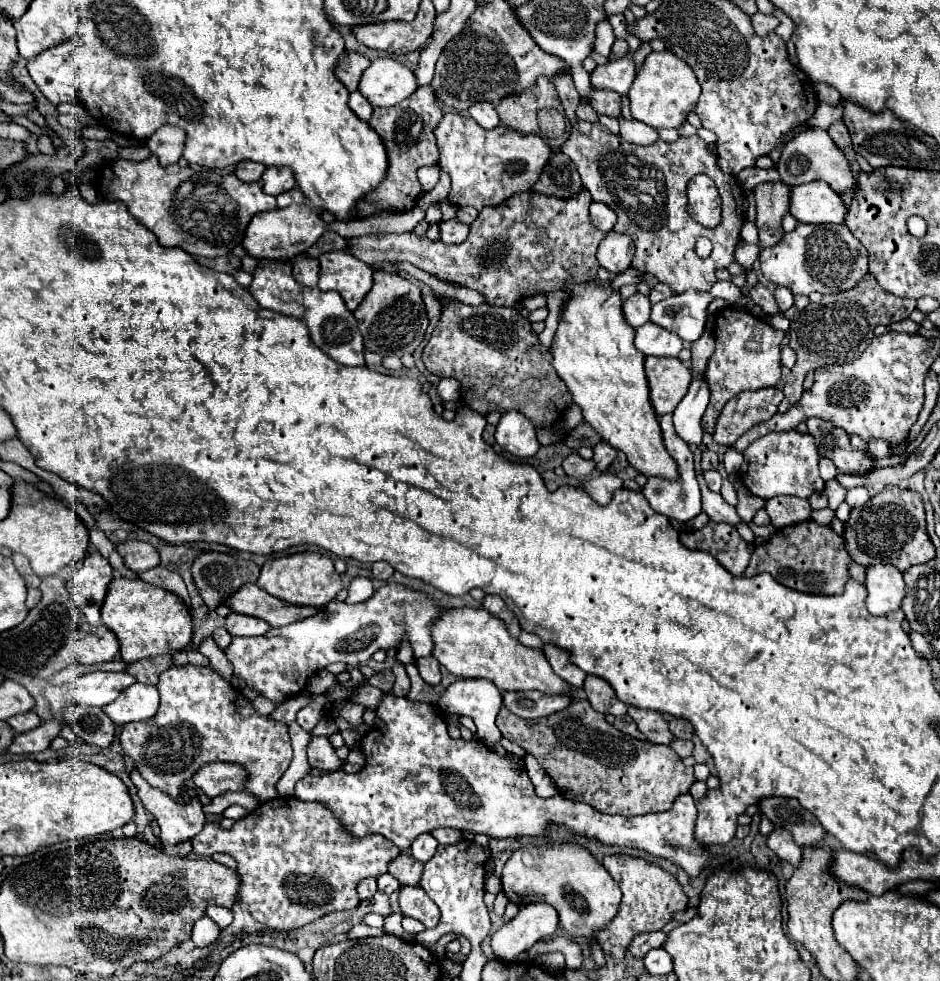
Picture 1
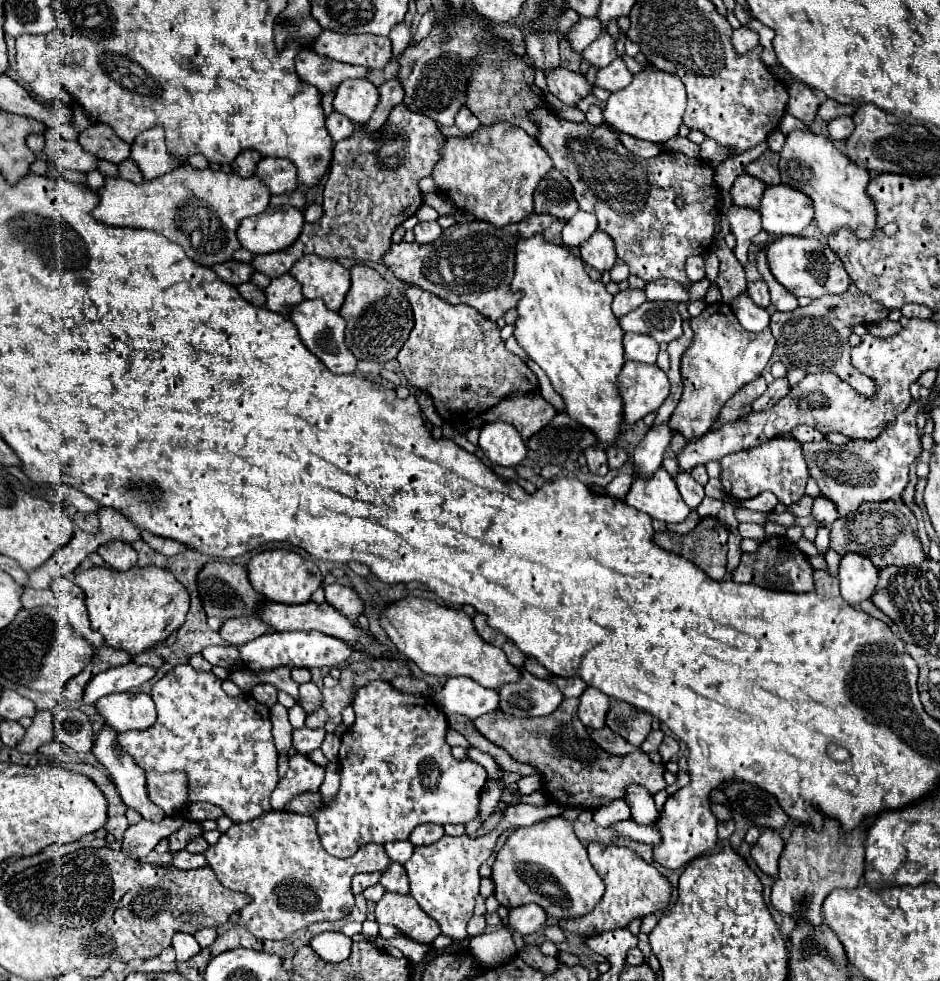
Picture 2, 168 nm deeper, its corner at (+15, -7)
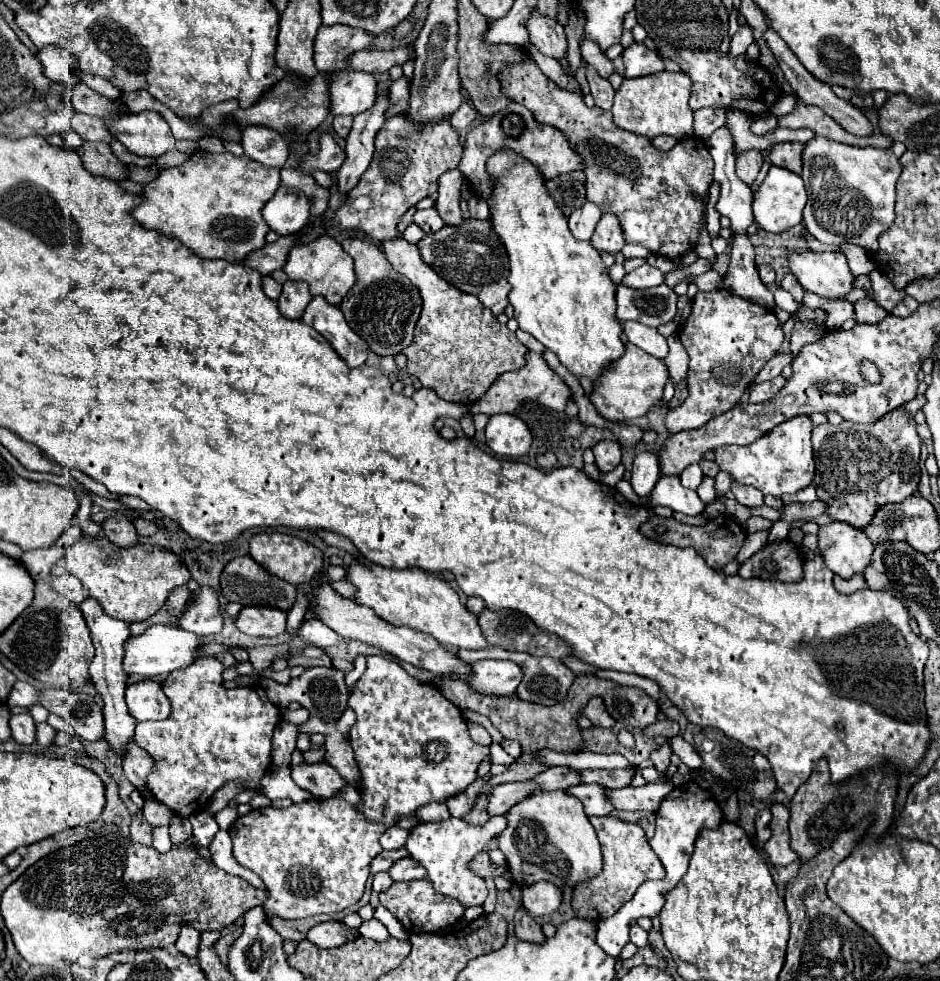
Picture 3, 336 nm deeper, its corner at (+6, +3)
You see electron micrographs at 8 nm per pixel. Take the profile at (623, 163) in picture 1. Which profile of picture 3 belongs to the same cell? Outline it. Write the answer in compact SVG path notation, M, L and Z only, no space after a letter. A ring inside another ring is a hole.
M529 58L525 64L513 64L509 68L501 70L501 84L505 86L505 94L527 106L535 120L541 124L549 124L559 128L567 142L573 144L573 150L581 156L583 160L583 172L587 176L587 200L595 202L601 212L611 212L621 220L623 234L627 244L639 244L645 246L651 254L669 258L675 266L681 264L683 256L687 256L691 250L695 250L703 226L703 198L709 194L709 186L713 182L713 158L709 150L705 148L705 142L701 138L685 138L677 142L671 150L663 152L657 150L645 136L633 136L633 132L621 132L613 124L611 112L605 112L597 106L587 108L583 102L583 96L565 92L557 88L539 68L537 64ZM691 192L697 192L701 200L695 200Z

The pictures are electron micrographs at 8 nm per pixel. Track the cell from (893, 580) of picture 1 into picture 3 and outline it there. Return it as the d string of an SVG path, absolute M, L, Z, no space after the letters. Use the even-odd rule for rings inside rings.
M831 522L819 528L819 552L825 564L841 578L863 574L871 564L873 542L845 522Z

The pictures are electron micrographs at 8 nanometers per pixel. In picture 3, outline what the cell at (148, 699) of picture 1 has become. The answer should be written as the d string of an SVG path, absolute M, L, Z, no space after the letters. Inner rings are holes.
M139 680L129 684L125 690L125 700L131 716L137 722L165 720L171 712L171 704L163 694L161 684L155 680Z

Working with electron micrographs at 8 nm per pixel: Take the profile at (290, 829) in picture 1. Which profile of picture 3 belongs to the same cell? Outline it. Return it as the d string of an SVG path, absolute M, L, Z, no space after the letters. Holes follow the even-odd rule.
M315 798L293 804L285 810L273 806L251 810L249 814L241 816L229 830L235 860L241 866L253 870L265 882L265 888L269 892L269 898L263 904L265 912L283 920L297 920L315 914L333 914L359 902L365 882L369 878L369 862L383 850L379 844L383 832L385 828L381 828L381 824L363 820L345 800Z

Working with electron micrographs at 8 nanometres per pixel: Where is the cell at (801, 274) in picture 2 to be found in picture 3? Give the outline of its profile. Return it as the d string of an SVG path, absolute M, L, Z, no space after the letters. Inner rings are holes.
M791 250L787 262L807 292L819 296L845 296L853 288L853 274L841 252Z

